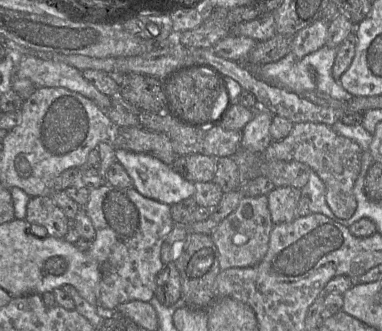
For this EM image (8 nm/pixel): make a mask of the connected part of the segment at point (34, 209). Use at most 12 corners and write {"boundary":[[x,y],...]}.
{"boundary":[[50,195],[30,198],[25,220],[63,239],[69,219]]}

